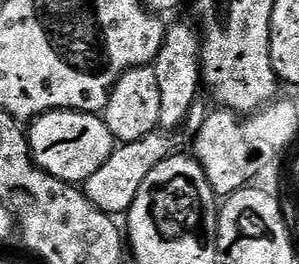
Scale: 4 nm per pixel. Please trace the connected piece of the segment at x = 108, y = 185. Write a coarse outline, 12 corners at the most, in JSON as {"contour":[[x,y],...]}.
{"contour":[[157,130],[113,147],[84,181],[86,199],[127,213],[146,174],[177,151]]}

